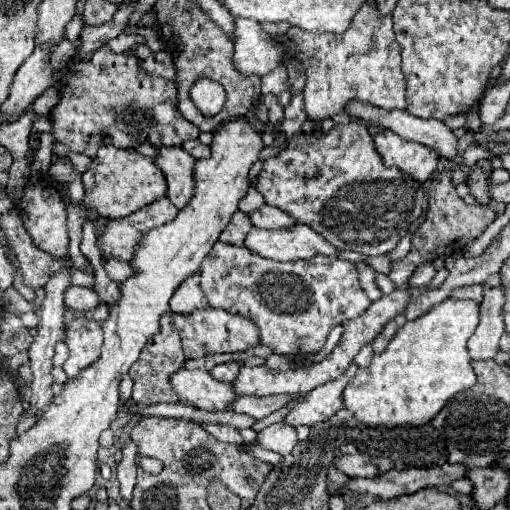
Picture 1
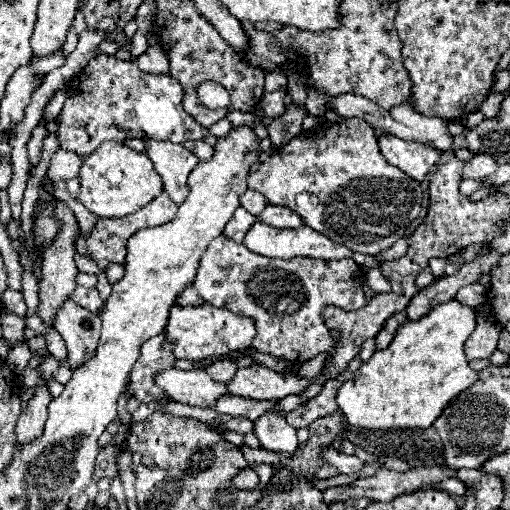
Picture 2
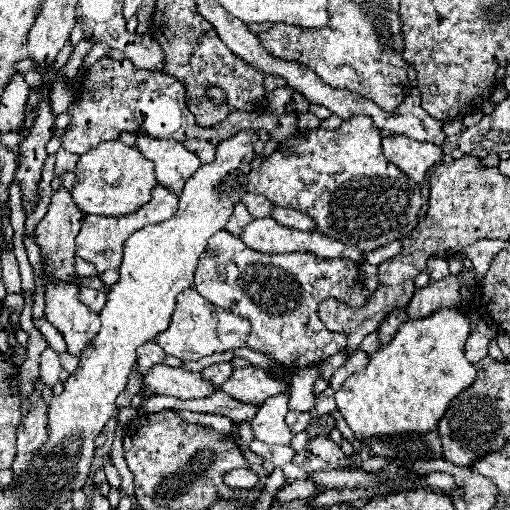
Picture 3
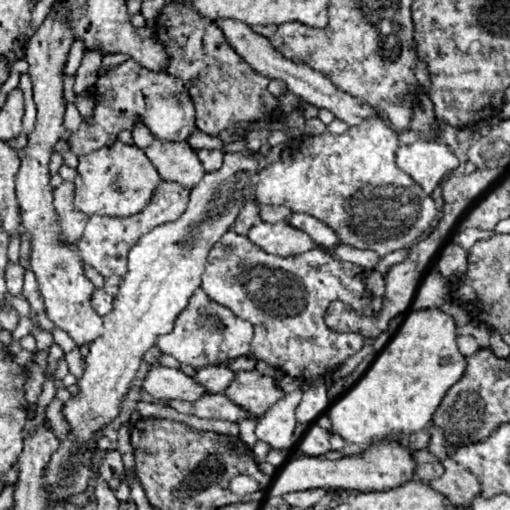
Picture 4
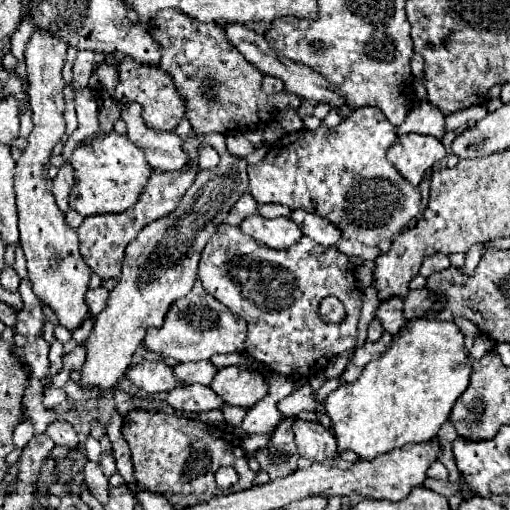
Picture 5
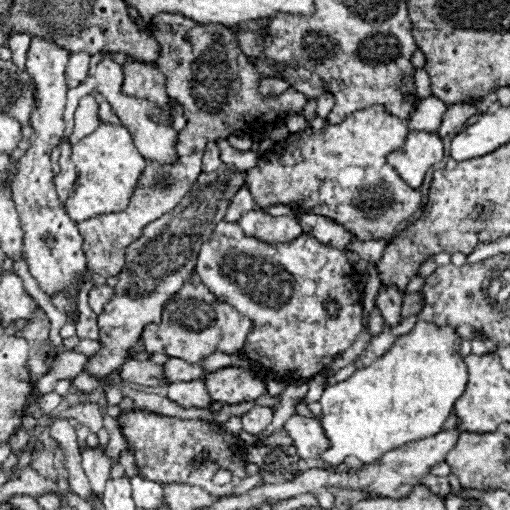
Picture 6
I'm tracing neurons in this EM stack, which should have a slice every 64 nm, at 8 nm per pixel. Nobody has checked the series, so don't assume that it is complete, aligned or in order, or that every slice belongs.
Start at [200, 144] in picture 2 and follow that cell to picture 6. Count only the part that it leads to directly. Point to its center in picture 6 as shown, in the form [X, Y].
[211, 158]

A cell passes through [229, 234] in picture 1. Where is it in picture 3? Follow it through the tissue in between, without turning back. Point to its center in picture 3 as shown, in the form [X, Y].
[241, 217]

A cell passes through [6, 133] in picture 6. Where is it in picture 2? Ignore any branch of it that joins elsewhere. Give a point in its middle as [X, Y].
[20, 89]

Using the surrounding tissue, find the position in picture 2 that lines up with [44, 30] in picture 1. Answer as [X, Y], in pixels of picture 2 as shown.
[44, 30]

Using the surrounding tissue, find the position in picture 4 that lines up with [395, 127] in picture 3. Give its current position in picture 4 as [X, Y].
[405, 134]

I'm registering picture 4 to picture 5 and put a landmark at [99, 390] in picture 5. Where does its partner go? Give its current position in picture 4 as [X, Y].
[105, 394]

